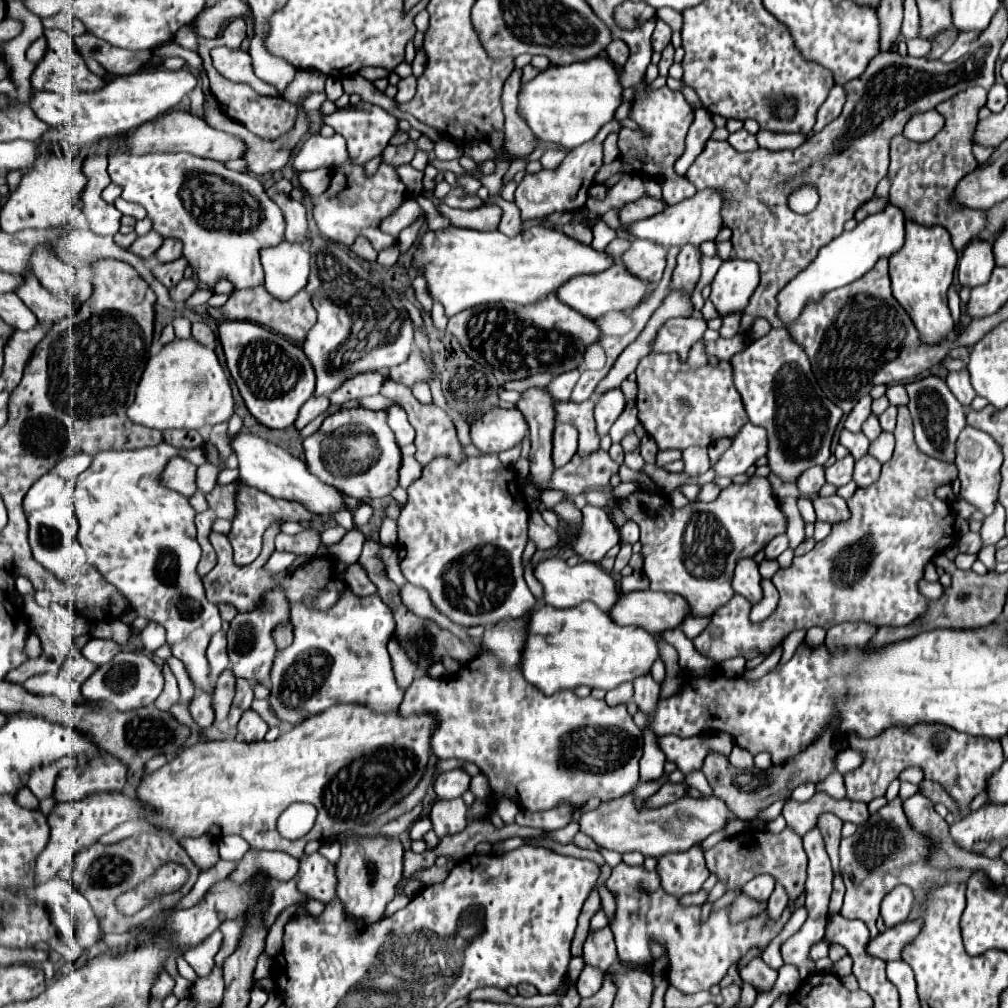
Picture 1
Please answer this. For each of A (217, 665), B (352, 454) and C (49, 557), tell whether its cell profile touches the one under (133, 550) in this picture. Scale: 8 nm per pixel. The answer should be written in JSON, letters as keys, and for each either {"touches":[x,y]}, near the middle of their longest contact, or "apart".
{"A":{"touches":[207,658]},"B":"apart","C":{"touches":[78,537]}}

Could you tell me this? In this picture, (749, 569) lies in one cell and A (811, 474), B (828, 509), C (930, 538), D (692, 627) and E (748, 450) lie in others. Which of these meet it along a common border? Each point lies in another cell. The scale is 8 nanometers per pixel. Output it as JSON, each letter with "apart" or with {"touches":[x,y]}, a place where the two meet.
{"A":"apart","B":"apart","C":{"touches":[744,598]},"D":"apart","E":"apart"}

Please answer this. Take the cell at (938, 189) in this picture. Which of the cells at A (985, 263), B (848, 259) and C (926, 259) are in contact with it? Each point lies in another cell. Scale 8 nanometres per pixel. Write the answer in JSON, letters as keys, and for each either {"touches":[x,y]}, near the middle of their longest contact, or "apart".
{"A":{"touches":[969,242]},"B":{"touches":[898,208]},"C":{"touches":[940,226]}}

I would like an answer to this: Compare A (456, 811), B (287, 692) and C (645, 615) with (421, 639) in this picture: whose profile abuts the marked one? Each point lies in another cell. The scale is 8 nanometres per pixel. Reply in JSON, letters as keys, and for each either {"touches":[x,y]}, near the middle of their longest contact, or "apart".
{"A":"apart","B":{"touches":[390,610]},"C":"apart"}

